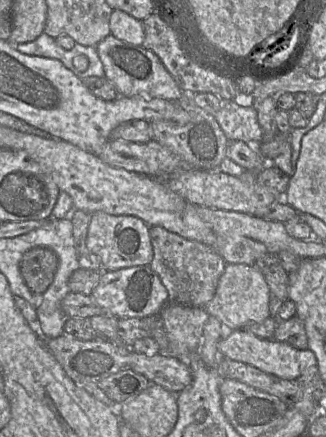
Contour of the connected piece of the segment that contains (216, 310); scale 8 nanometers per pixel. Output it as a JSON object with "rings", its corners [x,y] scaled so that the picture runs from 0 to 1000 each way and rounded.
{"rings":[[[693,604],[656,680],[626,703],[638,721],[663,725],[693,757],[755,753],[828,725],[828,661],[807,625],[779,606]]]}

